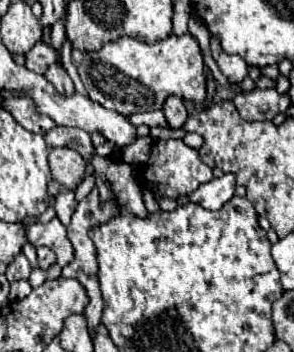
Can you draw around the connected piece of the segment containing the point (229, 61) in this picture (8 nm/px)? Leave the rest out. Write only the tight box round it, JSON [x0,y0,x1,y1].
[211,40,247,84]

